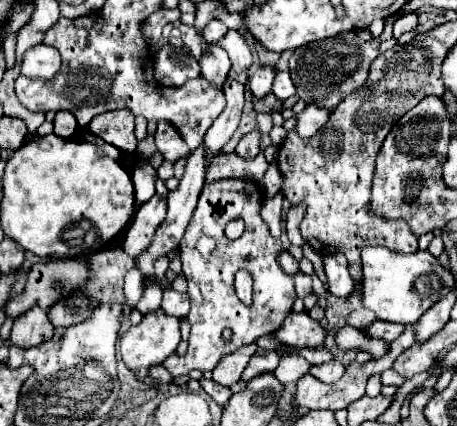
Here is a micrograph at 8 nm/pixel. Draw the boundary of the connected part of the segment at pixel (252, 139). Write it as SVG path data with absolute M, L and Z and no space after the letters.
M255 128L255 130L251 130L249 134L245 134L241 140L239 140L239 144L237 144L237 154L241 156L241 158L251 158L251 156L257 156L259 154L259 144L261 144L261 132L259 132L259 128Z

